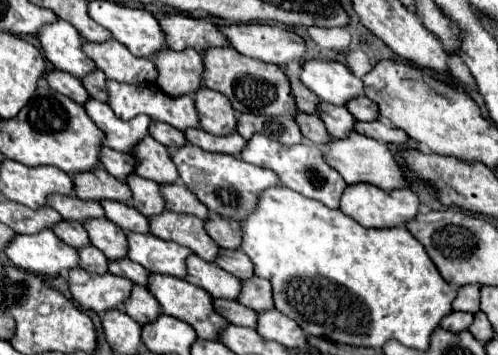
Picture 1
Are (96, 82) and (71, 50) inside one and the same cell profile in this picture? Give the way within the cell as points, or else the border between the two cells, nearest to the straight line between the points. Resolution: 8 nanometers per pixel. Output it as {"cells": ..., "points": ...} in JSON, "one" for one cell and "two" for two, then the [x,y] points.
{"cells":"two","points":[[82,80],[84,77],[87,77],[90,73],[93,73],[93,70],[96,70],[97,68]]}

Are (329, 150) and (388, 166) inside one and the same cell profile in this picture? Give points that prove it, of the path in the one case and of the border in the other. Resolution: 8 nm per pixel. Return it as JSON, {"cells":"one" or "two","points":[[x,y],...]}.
{"cells":"one","points":[[359,158]]}

